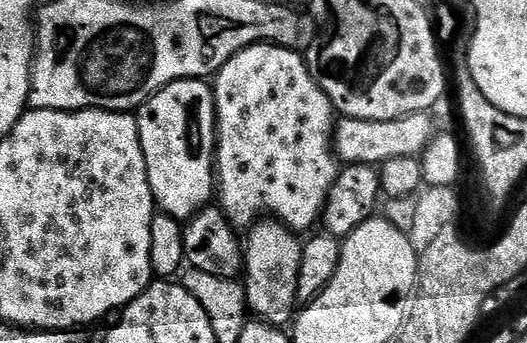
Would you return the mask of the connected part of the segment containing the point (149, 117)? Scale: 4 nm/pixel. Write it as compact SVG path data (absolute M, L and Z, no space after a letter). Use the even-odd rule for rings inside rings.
M189 79L187 81L172 81L165 89L160 89L154 96L148 98L134 113L140 132L142 155L146 155L146 171L150 179L150 191L154 195L159 212L168 213L175 221L187 222L188 218L195 217L199 209L203 209L214 197L214 154L216 151L216 104L212 98L212 86L204 79Z

